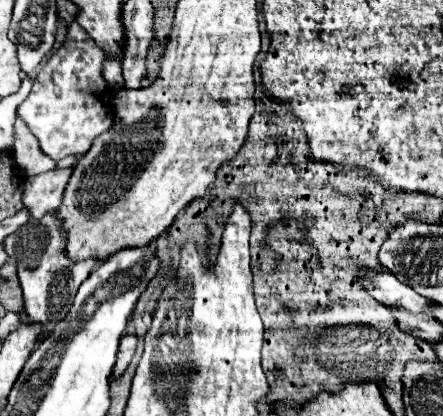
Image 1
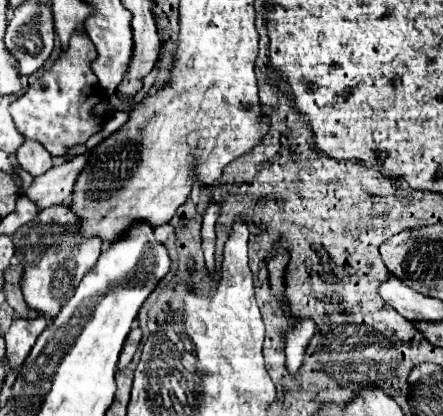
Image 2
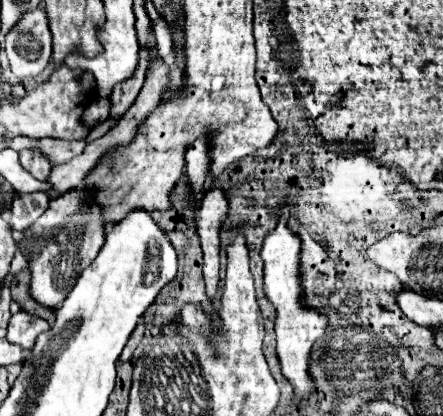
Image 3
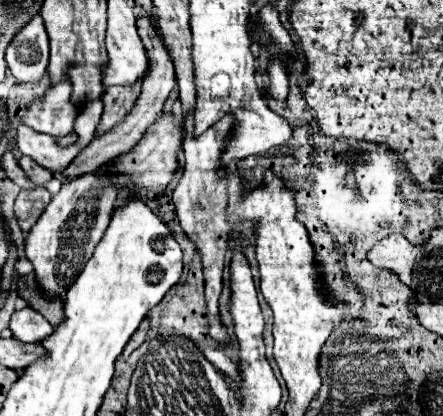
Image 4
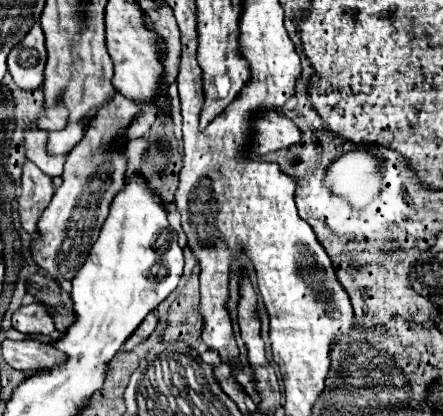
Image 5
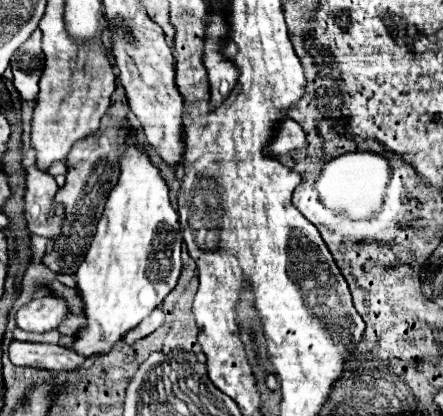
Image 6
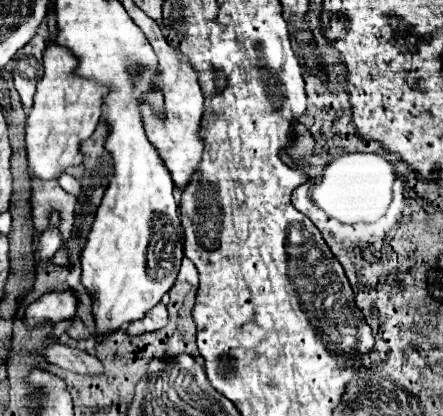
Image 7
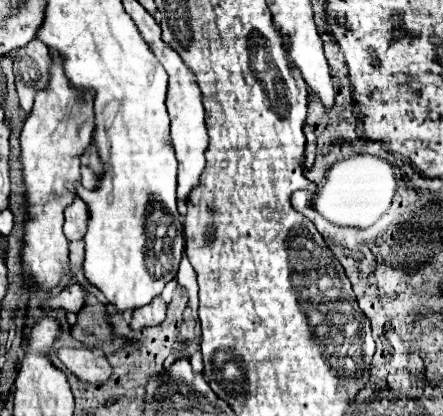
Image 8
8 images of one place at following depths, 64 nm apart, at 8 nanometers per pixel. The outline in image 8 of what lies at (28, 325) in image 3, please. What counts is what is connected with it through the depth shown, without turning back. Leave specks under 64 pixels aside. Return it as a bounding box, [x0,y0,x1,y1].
[42,282,88,312]

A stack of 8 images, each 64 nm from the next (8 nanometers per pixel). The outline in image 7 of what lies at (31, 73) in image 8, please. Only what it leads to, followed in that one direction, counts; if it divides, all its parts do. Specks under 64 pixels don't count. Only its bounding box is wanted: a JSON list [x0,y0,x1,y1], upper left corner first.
[14,26,46,112]

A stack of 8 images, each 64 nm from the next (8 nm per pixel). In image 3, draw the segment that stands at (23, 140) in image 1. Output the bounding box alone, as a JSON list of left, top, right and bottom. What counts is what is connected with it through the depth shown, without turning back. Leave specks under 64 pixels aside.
[20,150,52,180]

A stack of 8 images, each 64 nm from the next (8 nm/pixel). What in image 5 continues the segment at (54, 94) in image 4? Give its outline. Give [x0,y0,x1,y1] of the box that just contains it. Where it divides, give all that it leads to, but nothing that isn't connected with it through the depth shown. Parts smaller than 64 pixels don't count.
[36,106,66,130]

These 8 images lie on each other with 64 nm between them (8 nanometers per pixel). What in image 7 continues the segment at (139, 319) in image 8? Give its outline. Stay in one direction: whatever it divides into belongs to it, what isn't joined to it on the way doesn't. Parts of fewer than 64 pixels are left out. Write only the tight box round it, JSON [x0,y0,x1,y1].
[126,302,168,336]

